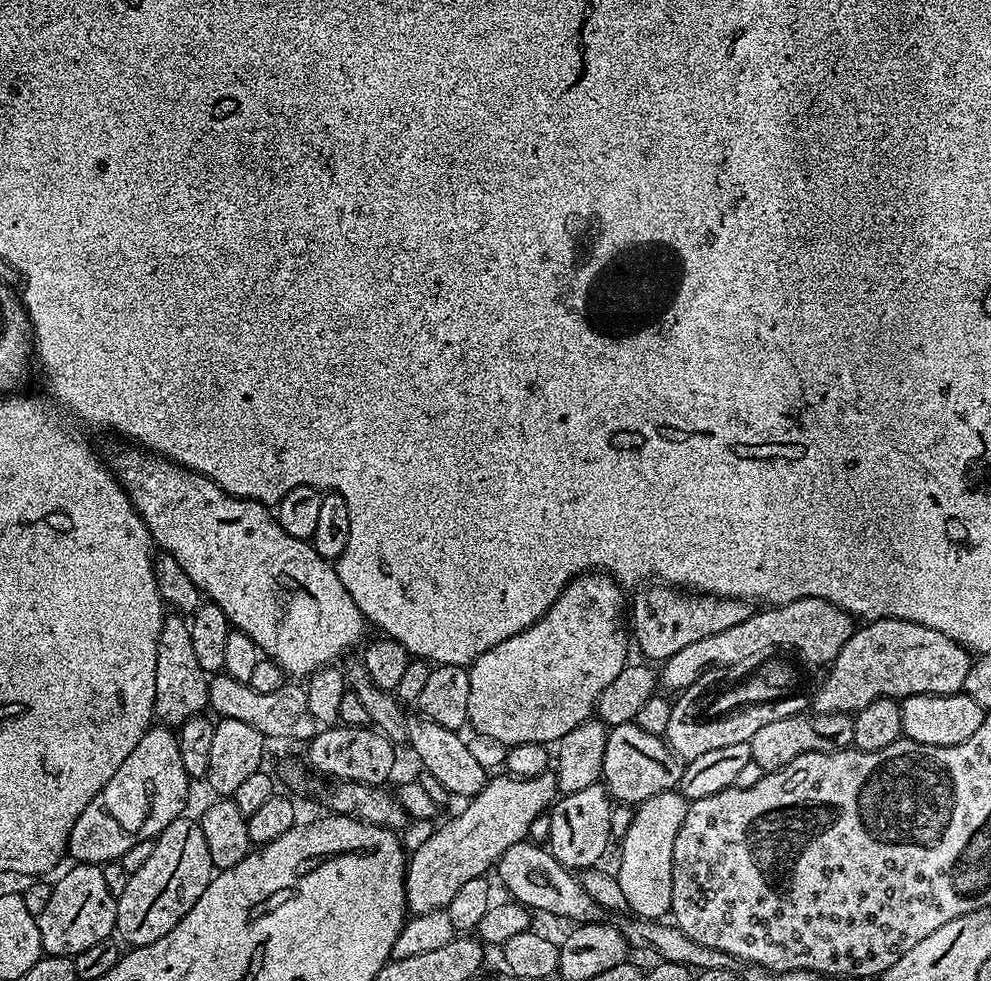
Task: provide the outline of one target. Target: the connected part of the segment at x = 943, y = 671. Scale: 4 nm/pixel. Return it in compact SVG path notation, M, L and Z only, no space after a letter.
M885 616L882 620L869 620L863 626L857 627L852 637L838 650L827 669L828 677L820 684L820 689L814 696L814 708L817 713L847 712L855 714L861 708L870 706L879 696L903 698L914 694L934 694L949 696L961 691L966 682L966 674L970 674L974 656L967 648L962 647L954 638L942 634L942 630L934 630L925 624L899 620L893 616Z

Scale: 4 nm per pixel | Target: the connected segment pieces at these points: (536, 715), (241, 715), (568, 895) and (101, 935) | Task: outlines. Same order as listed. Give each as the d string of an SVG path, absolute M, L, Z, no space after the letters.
M603 570L584 572L581 576L576 576L556 595L556 601L550 606L550 610L546 610L546 614L542 618L538 618L538 622L534 622L526 630L514 634L514 638L506 638L506 642L498 642L498 646L486 650L478 659L472 661L468 668L468 677L470 678L468 724L470 728L473 728L476 732L481 732L488 740L497 740L498 743L504 744L503 746L514 744L543 744L548 746L553 742L560 741L566 734L570 734L570 730L574 730L574 726L578 726L583 720L589 719L593 715L596 699L600 697L602 690L606 690L606 686L610 686L610 682L614 682L614 678L618 678L618 674L622 674L624 665L629 663L630 660L630 656L628 656L630 628L626 623L626 596L624 600L623 591L625 592L625 589Z
M216 674L208 682L208 708L216 711L217 717L225 720L246 722L246 726L254 726L269 741L272 740L301 740L307 742L316 735L318 725L310 714L308 693L296 682L285 682L271 694L260 694L249 684L238 682L227 674Z
M531 839L510 846L510 850L506 850L506 854L502 854L496 863L494 872L500 875L505 890L512 895L509 897L529 910L545 912L548 916L561 916L564 920L576 920L572 922L596 922L601 919L601 907L586 892L579 879L570 869L562 866L562 862L558 862L547 847Z
M73 863L72 869L52 884L50 902L46 910L36 917L42 946L50 956L75 957L86 950L86 946L94 946L94 942L109 939L116 932L116 897L110 894L110 886L106 886L104 869L98 864Z

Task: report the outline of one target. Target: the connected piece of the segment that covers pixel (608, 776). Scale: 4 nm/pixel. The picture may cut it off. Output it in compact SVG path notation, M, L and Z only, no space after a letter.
M635 722L608 728L606 754L602 758L602 783L613 801L638 806L654 794L671 792L679 785L684 764L657 733L639 728Z

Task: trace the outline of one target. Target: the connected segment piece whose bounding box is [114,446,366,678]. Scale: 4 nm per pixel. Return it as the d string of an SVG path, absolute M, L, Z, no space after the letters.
M128 447L132 448L117 454L114 475L119 480L120 485L124 487L124 491L128 493L128 497L132 499L132 504L136 507L136 513L144 519L144 524L148 527L148 533L152 535L155 547L160 552L171 554L177 560L178 566L182 566L182 570L186 570L190 582L194 582L194 586L198 586L200 593L207 597L211 603L220 607L222 614L226 614L229 625L235 631L249 636L260 647L261 653L267 659L273 660L284 673L292 678L300 678L296 676L307 678L322 668L335 665L337 663L336 659L347 648L352 648L360 639L362 639L361 641L365 639L364 628L366 629L366 621L363 614L358 610L358 606L354 606L354 598L350 598L346 586L342 586L339 571L329 561L323 560L312 548L309 541L290 538L290 534L286 534L286 530L282 530L279 520L270 511L269 505L259 504L257 500L244 500L241 496L229 496L227 492L222 491L213 480L206 478L201 472L192 472L190 469L174 463L173 460L165 460L162 456L149 454L139 447Z

